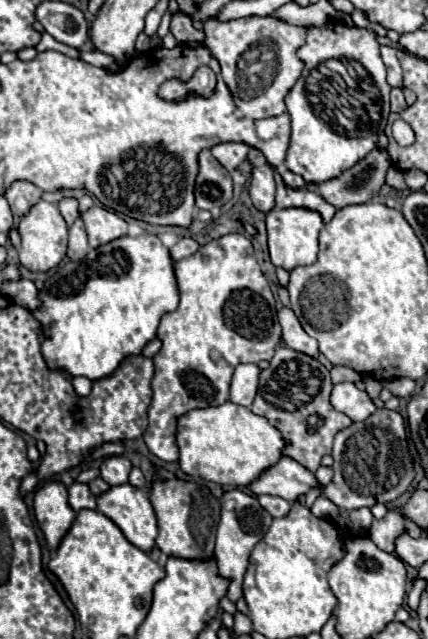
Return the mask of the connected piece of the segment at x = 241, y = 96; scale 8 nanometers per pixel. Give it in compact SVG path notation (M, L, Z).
M248 16L232 22L208 20L204 24L204 34L204 46L210 48L212 56L222 66L222 78L232 92L238 118L260 120L286 112L284 96L302 72L296 50L304 44L306 28L290 26L270 16Z

